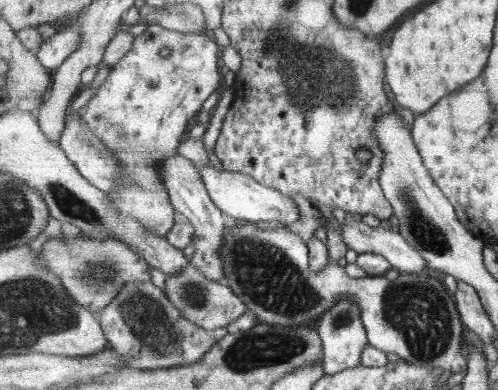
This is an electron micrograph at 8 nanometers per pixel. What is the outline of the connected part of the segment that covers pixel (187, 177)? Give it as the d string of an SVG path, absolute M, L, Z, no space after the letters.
M177 154L165 160L160 167L162 167L162 181L170 193L170 200L174 204L174 208L179 215L187 217L187 220L196 229L195 251L191 262L197 265L201 271L204 271L208 278L227 283L220 249L223 247L224 233L229 218L213 201L202 173L193 165L191 159Z

